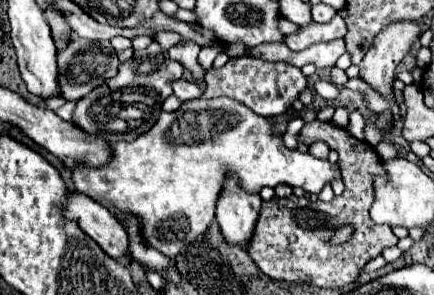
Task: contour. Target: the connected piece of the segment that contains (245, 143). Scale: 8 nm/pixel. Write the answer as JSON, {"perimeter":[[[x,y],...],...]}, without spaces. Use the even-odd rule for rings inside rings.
{"perimeter":[[[217,97],[185,101],[175,113],[161,113],[157,123],[135,141],[111,143],[111,159],[103,167],[83,167],[83,163],[75,165],[71,179],[79,193],[107,207],[119,223],[123,223],[127,215],[137,217],[143,241],[149,247],[163,251],[163,255],[175,263],[179,249],[185,243],[193,243],[215,217],[215,203],[219,199],[219,191],[223,189],[223,177],[227,177],[227,171],[235,171],[247,191],[261,191],[265,185],[275,187],[285,183],[301,187],[311,195],[319,195],[325,183],[331,183],[341,175],[339,165],[331,165],[327,159],[315,159],[309,153],[287,149],[283,139],[271,133],[271,127],[273,123],[269,119],[247,111],[247,107],[235,103],[233,99]]]}

